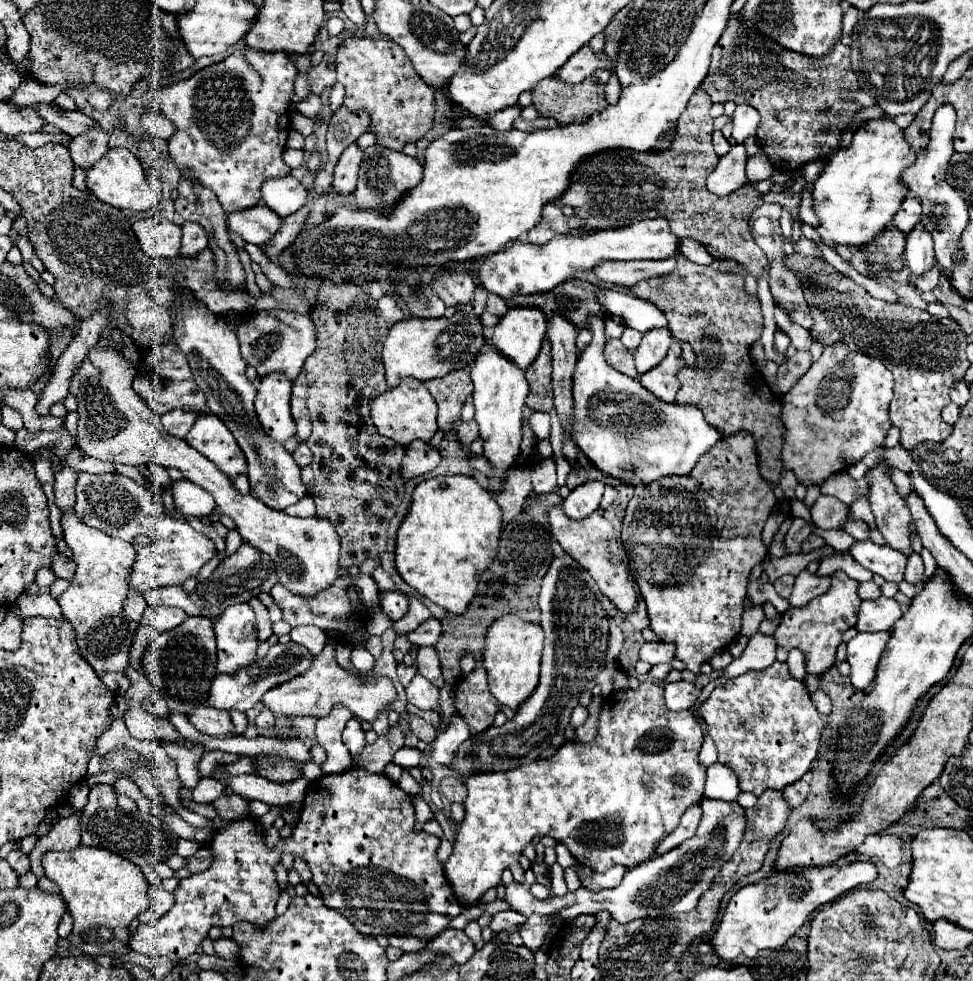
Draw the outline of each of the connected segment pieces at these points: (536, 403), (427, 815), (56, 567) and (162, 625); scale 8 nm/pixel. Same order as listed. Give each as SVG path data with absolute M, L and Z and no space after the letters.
M549 339L543 341L541 353L537 355L537 359L527 367L527 383L529 383L529 395L527 395L527 407L531 411L551 411L551 403L553 403L553 391L551 391L551 345Z
M413 795L411 799L413 799L413 803L415 803L417 829L423 829L423 823L425 823L425 821L429 821L429 819L433 819L433 811L431 811L431 807L423 801L423 797L421 797L421 795Z
M55 551L55 557L53 557L53 561L51 561L49 567L51 567L53 573L57 575L57 579L67 579L67 581L73 579L75 569L77 569L77 565L75 565L71 559L63 557L59 551Z
M148 606L145 611L147 611L145 612L146 617L149 617L149 625L159 633L169 631L169 629L173 629L173 627L177 627L177 625L181 625L185 621L183 619L185 613L181 609L177 609L177 607L151 608Z

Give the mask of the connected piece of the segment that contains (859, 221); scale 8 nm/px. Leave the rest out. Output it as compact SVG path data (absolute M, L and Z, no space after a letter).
M881 115L879 119L865 121L853 133L851 147L837 151L813 183L813 209L821 219L817 233L823 243L831 249L835 245L861 247L869 239L875 239L909 195L899 177L911 163L915 163L915 153L905 141L903 129L899 129L891 117Z

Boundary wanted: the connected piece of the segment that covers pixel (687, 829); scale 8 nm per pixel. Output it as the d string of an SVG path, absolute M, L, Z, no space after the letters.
M693 805L691 809L687 809L687 811L683 813L679 827L677 827L673 833L669 833L669 835L661 841L659 851L655 851L655 855L667 853L667 851L679 847L683 841L691 839L691 837L695 835L695 831L697 831L699 821L701 821L701 807L699 807L699 805Z

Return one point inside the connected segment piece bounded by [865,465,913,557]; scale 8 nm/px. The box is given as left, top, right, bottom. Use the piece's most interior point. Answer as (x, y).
(893, 520)

